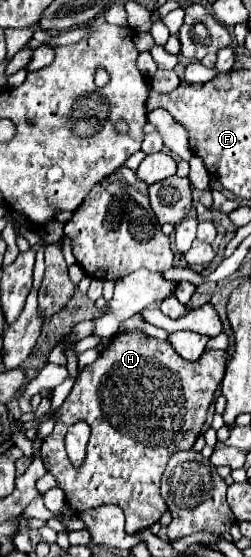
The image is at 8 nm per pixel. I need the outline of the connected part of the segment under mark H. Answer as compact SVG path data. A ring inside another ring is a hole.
M142 332L114 336L108 350L80 370L72 392L56 410L54 432L40 448L40 458L64 490L68 508L80 514L104 504L116 504L124 510L128 534L156 524L168 512L160 496L162 472L174 452L190 450L196 442L214 392L226 374L226 360L226 350L206 350L200 360L188 362L170 344ZM66 414L70 414L68 426L74 424L72 420L84 420L92 428L82 468L73 466L64 448Z

